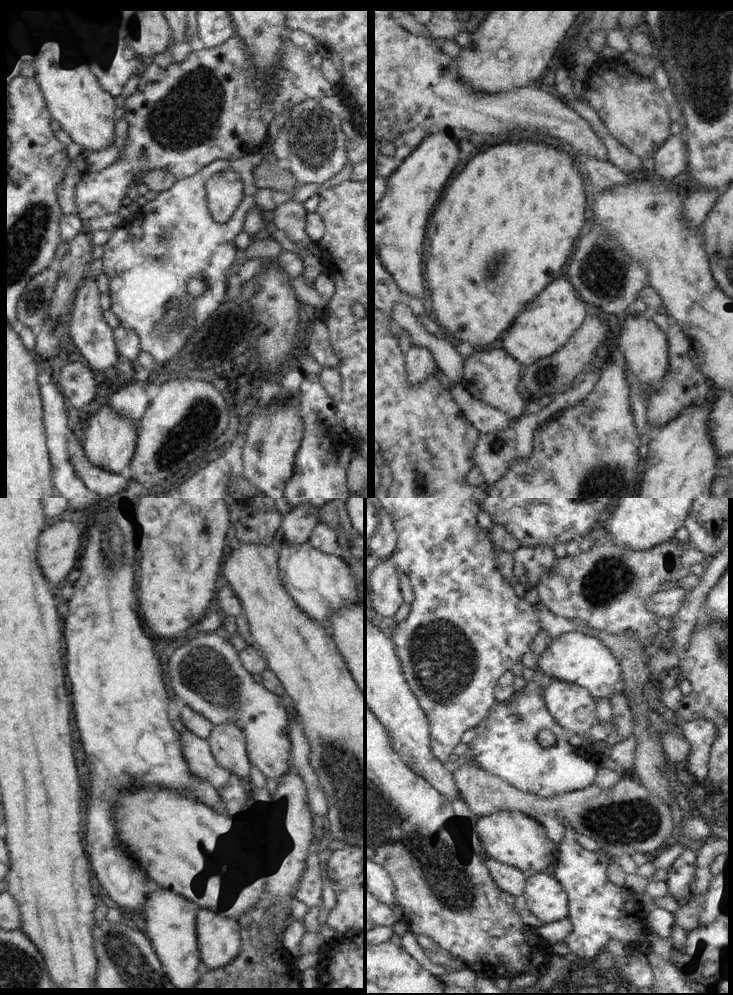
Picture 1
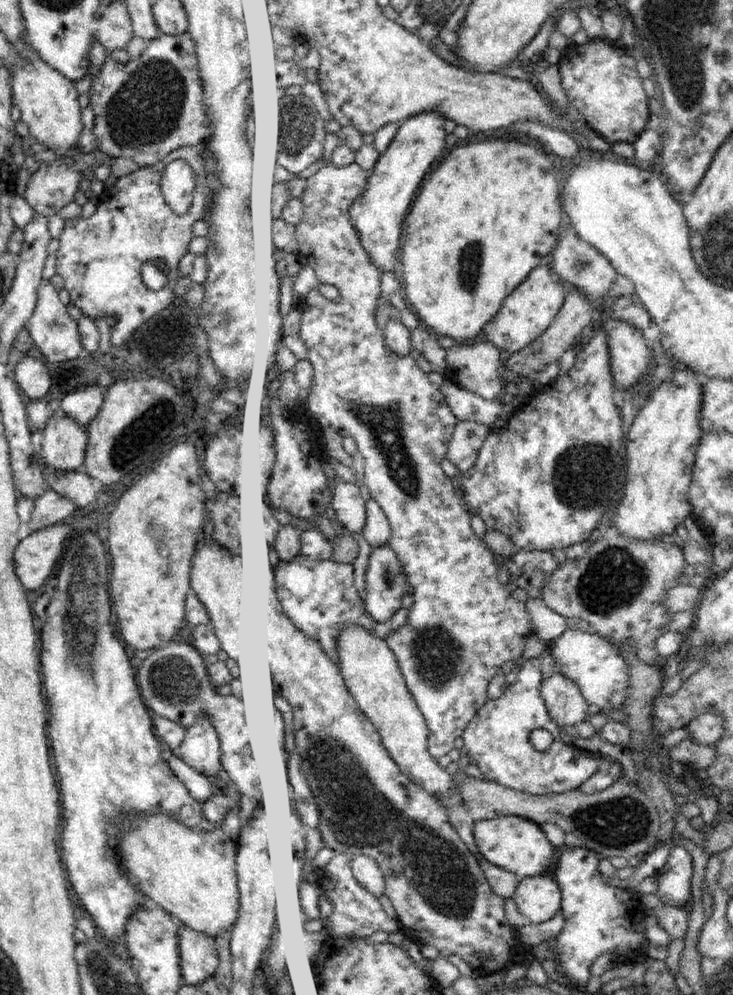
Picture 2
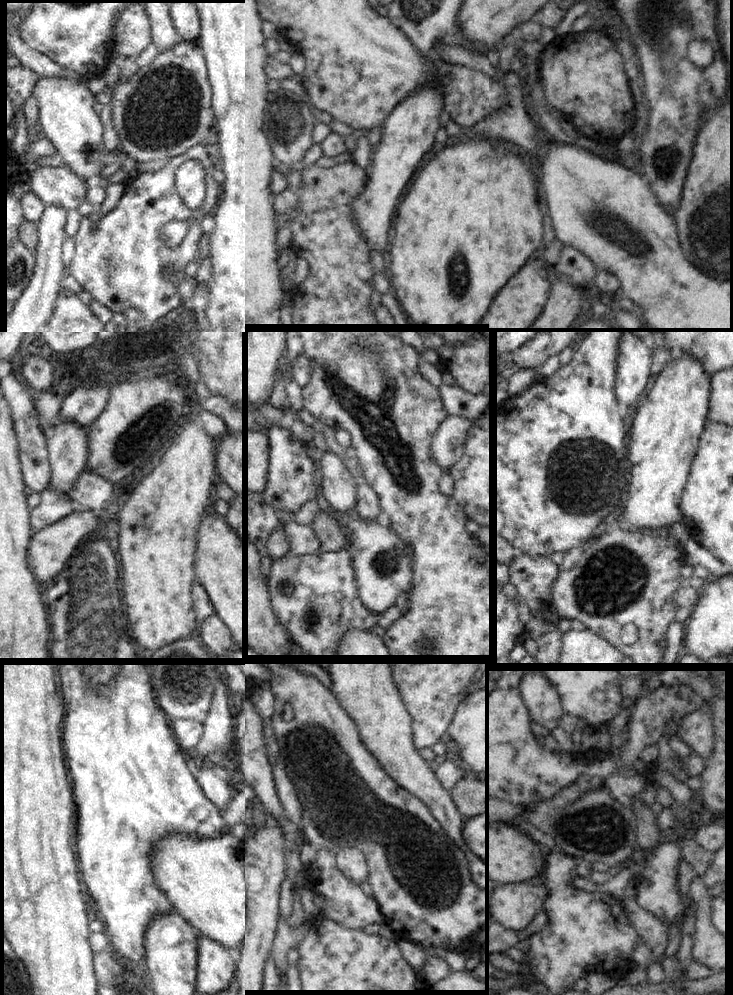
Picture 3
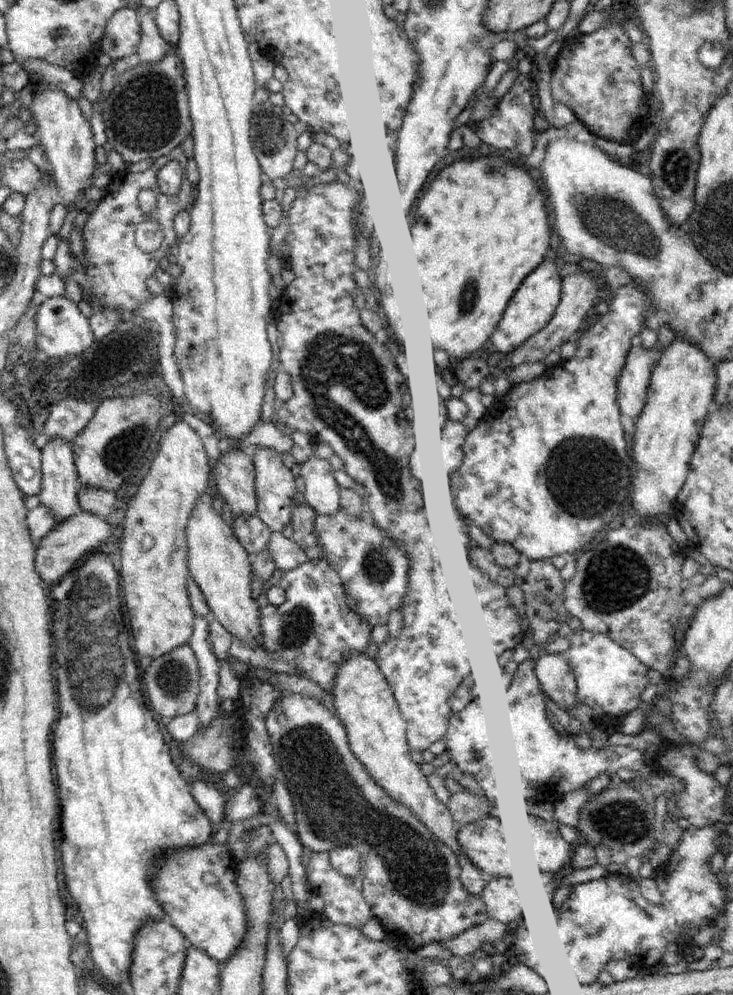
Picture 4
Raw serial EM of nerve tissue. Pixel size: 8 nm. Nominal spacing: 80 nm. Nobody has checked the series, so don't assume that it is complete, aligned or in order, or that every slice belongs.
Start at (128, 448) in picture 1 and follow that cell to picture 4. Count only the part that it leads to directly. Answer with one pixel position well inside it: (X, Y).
(61, 480)

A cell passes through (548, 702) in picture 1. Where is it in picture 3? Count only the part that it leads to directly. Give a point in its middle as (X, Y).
(540, 696)

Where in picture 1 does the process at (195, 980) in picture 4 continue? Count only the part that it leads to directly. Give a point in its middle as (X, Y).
(220, 944)

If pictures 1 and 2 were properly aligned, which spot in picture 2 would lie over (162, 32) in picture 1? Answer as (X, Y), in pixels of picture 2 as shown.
(121, 24)

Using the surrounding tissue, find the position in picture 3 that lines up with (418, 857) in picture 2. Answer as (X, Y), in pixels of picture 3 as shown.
(405, 853)

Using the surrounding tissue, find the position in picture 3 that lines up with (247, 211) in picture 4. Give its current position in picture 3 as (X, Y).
(263, 199)

